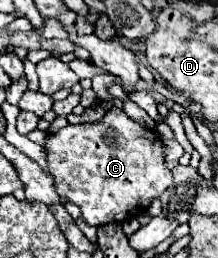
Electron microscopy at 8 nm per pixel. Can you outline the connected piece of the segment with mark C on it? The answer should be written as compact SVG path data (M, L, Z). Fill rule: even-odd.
M110 107L106 115L96 123L82 125L66 125L58 133L46 137L46 159L48 169L54 175L56 191L76 203L82 209L82 219L88 225L106 225L106 223L122 223L130 217L138 217L146 213L150 203L162 195L166 187L172 185L172 171L166 167L162 141L156 131L150 131L138 123L134 123L122 109Z

